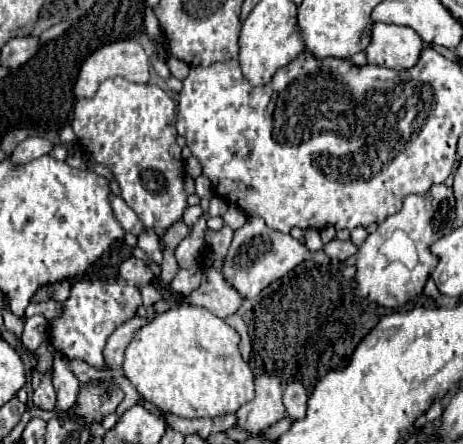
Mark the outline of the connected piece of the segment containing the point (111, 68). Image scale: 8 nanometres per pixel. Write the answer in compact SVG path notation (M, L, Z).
M127 39L99 47L79 71L75 95L93 97L97 87L109 77L123 77L133 83L149 81L149 57L137 41Z

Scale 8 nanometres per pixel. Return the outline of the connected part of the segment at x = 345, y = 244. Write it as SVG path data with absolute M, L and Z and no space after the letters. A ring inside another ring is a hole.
M333 239L325 245L325 255L329 259L339 259L339 261L345 261L347 257L355 255L357 253L357 247L351 243L351 241L339 241L339 239Z

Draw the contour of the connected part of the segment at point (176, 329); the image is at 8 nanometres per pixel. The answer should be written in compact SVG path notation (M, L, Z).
M185 303L137 331L125 351L123 371L147 401L179 417L233 413L253 397L253 373L241 357L239 333L207 309Z

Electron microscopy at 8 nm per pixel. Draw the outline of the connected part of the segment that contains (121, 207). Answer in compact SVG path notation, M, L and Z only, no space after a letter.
M111 195L111 207L113 207L113 213L117 217L117 221L121 223L121 227L127 231L127 233L133 233L133 235L141 235L145 233L145 225L139 221L139 217L135 215L135 211L121 199L121 197L115 197Z

